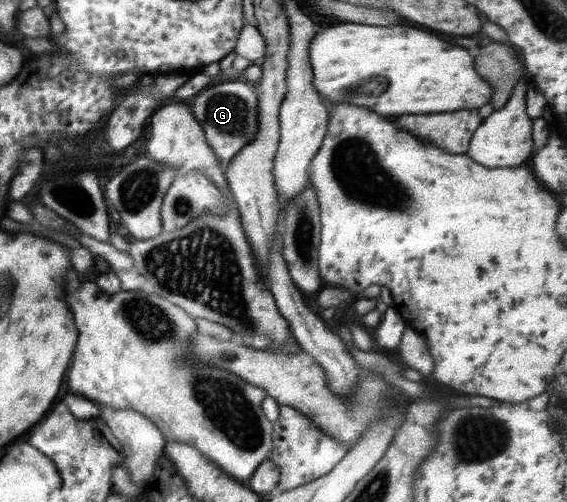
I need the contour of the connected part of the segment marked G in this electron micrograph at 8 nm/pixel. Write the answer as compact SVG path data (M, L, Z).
M219 79L195 95L191 107L203 128L209 148L220 161L230 162L258 130L258 97L255 85L244 79Z

